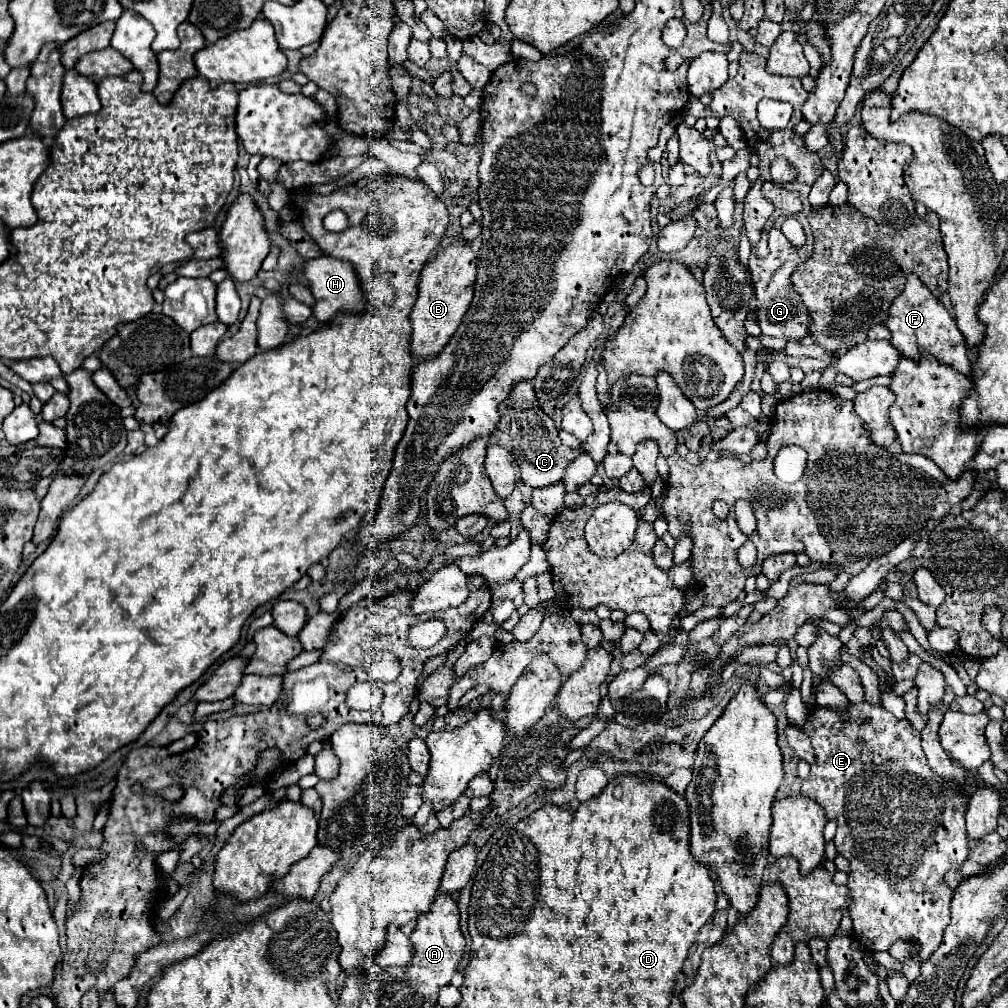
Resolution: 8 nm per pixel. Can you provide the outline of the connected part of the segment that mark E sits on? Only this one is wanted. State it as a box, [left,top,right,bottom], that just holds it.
[802,702,974,960]

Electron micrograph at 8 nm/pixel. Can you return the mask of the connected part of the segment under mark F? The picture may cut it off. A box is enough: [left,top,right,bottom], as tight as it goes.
[884,274,972,376]

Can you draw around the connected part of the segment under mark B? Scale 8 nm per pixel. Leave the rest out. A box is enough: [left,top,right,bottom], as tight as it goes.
[410,240,476,364]

